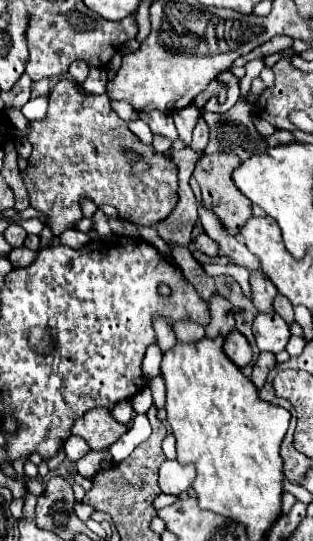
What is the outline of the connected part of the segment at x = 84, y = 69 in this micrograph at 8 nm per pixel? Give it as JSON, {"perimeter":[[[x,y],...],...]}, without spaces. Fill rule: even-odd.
{"perimeter":[[[78,60],[78,62],[72,62],[72,64],[70,64],[70,70],[68,70],[68,72],[70,72],[70,76],[80,84],[80,82],[82,82],[82,78],[86,78],[88,70],[90,70],[90,68],[88,68],[88,64]]]}

